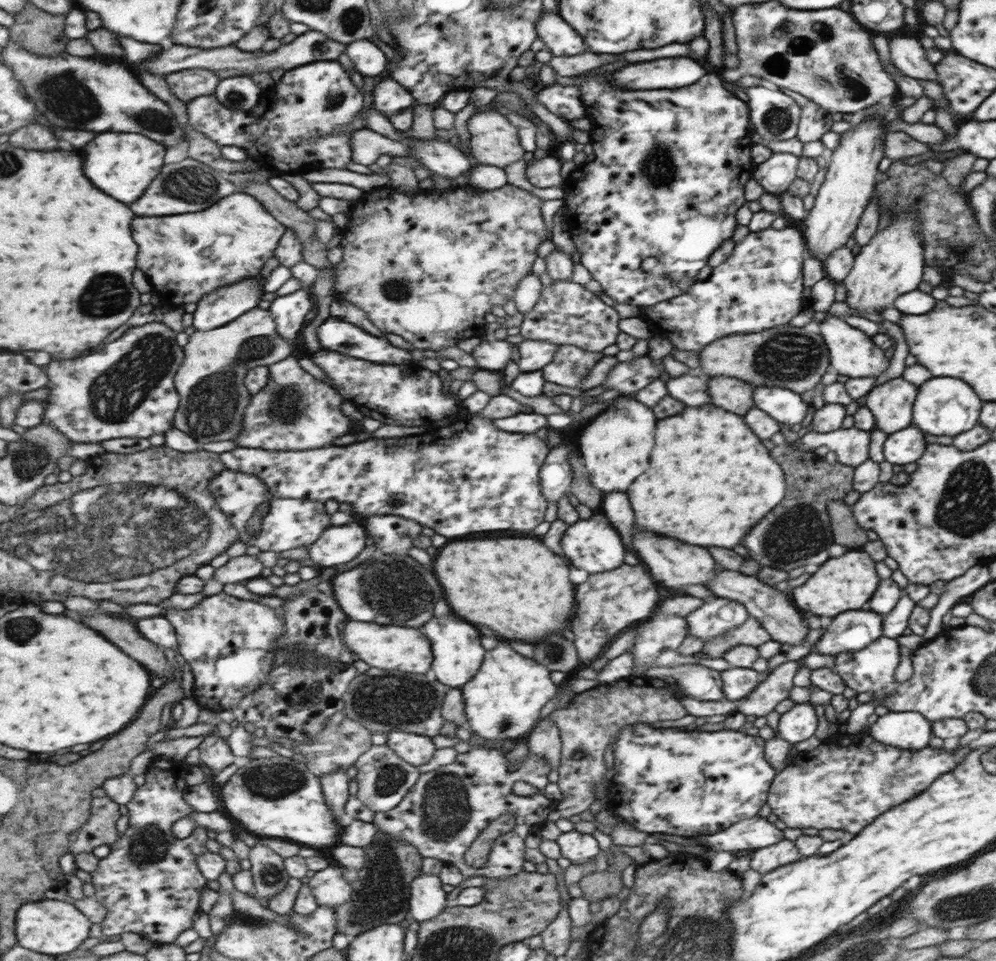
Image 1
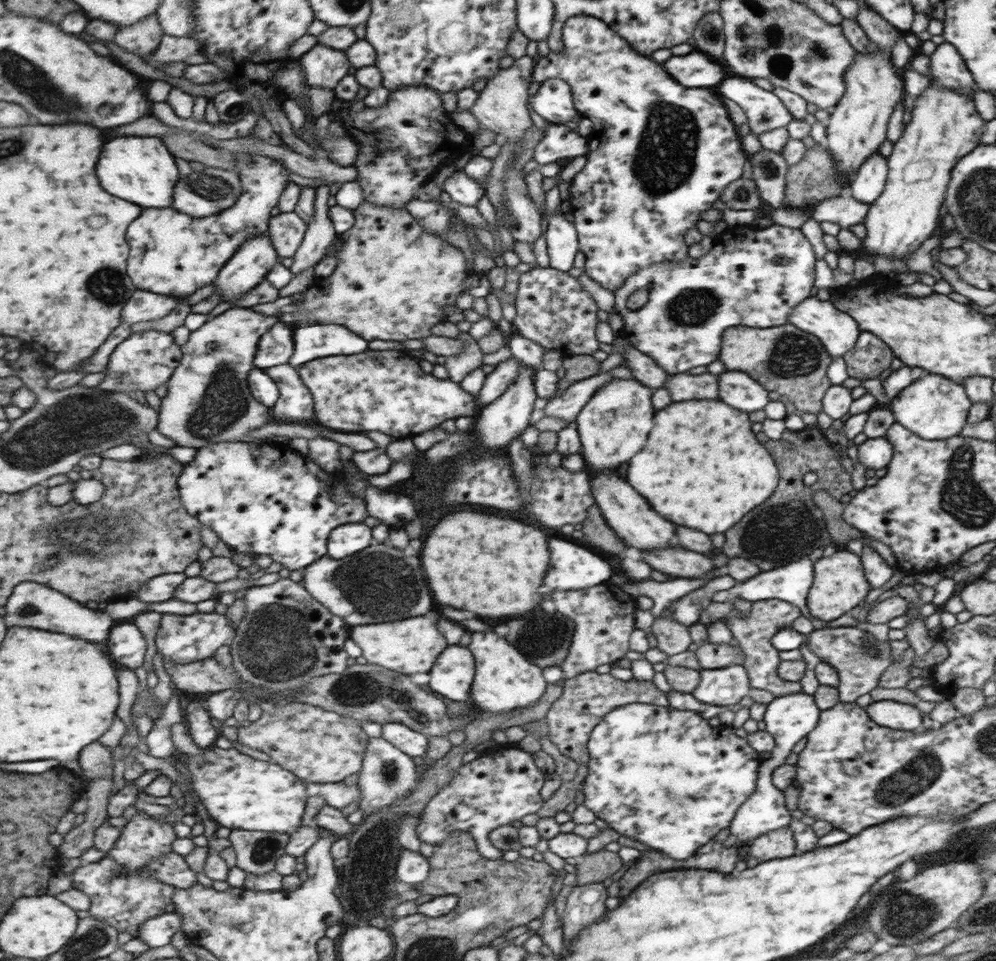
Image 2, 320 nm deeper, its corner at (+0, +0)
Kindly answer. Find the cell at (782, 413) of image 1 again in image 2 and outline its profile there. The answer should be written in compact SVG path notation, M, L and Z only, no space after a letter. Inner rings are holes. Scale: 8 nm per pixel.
M737 370L721 372L719 378L723 378L723 398L719 400L731 402L735 410L743 410L743 412L762 410L769 401L767 390L743 372L737 372Z

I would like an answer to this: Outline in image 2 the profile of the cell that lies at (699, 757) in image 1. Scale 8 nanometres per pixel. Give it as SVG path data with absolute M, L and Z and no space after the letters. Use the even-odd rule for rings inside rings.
M629 703L604 714L588 737L587 774L580 784L583 787L579 802L617 834L675 860L685 860L721 828L727 828L735 810L755 788L759 754L754 747L747 746L743 738L737 738L733 728L711 727L706 719L693 711Z

